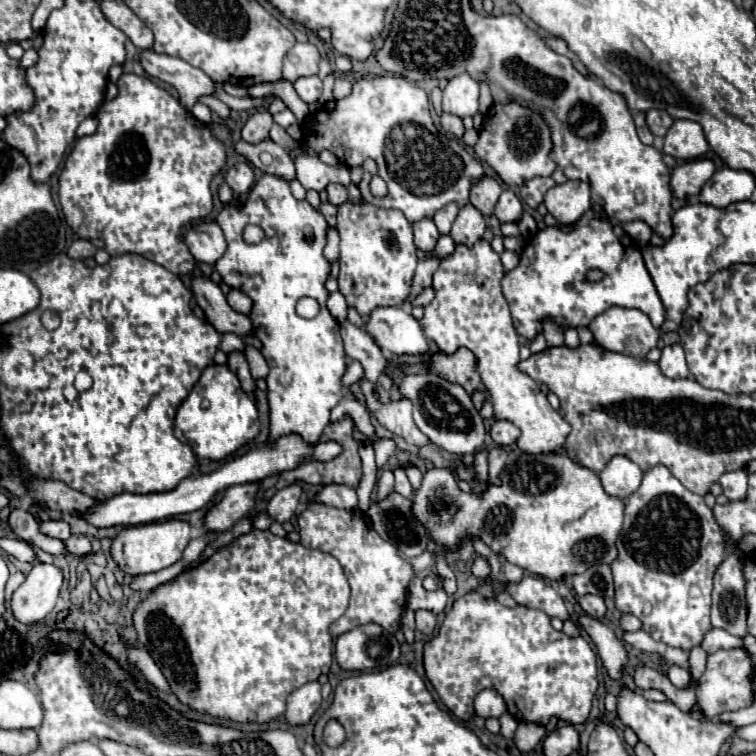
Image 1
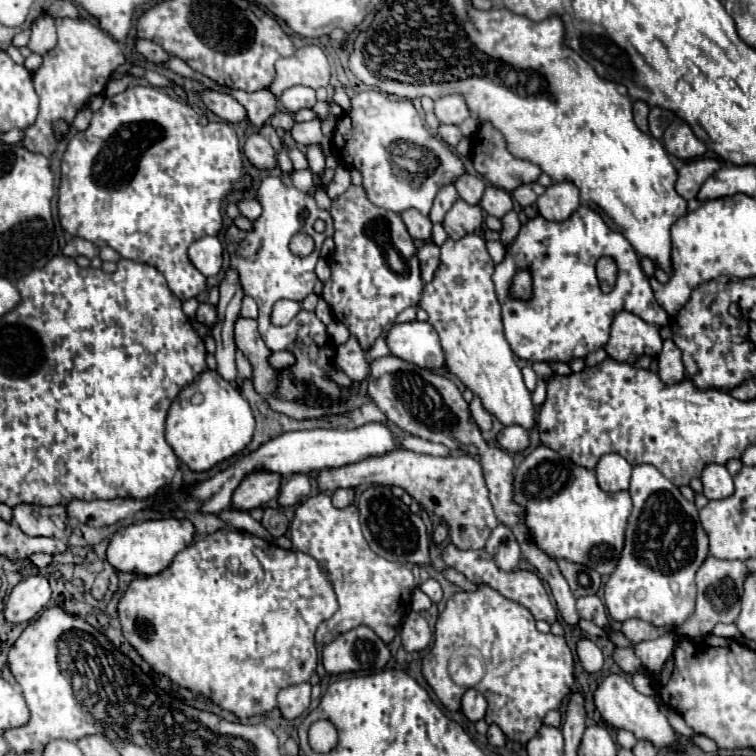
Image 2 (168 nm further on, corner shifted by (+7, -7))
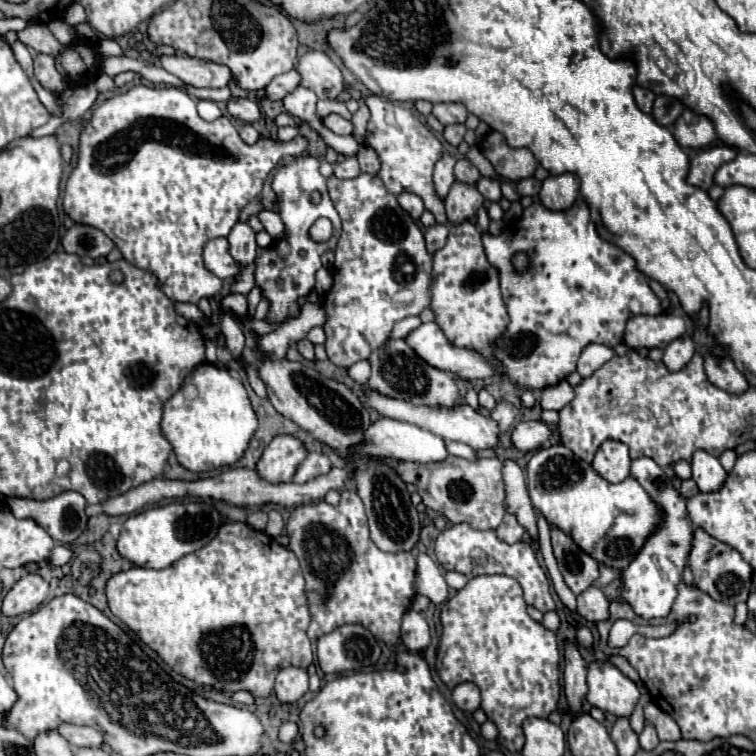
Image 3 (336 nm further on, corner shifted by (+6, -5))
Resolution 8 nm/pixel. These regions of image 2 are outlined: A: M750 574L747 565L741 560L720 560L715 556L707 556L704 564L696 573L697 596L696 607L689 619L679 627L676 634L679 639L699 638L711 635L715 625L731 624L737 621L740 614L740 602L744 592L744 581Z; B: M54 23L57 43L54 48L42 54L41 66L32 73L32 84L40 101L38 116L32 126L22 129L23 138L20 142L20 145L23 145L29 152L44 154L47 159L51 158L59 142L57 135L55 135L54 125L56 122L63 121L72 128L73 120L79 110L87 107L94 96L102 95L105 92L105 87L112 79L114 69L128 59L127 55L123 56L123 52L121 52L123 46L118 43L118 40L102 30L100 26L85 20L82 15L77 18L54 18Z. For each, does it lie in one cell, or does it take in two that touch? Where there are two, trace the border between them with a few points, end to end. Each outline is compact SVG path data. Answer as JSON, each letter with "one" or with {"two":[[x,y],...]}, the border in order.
{"A":"one","B":"one"}

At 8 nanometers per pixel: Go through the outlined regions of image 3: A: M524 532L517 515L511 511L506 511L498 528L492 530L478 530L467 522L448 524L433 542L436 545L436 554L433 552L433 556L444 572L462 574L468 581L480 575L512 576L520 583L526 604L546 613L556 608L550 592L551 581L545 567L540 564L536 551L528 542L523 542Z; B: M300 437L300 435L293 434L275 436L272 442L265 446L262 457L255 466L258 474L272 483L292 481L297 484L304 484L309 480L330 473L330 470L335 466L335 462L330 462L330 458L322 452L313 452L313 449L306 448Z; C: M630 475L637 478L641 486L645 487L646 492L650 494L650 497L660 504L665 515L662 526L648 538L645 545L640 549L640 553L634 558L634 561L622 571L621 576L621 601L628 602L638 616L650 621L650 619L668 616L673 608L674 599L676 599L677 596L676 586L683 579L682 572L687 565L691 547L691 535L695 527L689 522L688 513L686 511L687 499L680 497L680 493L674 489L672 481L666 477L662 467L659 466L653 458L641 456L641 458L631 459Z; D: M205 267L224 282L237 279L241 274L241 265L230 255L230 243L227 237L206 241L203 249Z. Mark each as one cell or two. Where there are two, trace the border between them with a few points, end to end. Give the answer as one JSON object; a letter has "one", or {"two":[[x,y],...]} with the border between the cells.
{"A":{"two":[[495,529],[495,533],[507,542],[522,540]]},"B":{"two":[[309,450],[304,460],[295,470],[291,480]]},"C":"one","D":"one"}

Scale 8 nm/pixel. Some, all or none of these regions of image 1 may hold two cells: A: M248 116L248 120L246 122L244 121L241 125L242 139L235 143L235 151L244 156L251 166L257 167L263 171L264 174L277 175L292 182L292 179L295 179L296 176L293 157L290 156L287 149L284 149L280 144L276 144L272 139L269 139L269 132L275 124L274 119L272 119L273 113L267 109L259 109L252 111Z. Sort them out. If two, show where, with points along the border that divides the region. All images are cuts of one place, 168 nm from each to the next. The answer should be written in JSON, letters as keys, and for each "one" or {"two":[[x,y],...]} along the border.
{"A":{"two":[[268,138],[266,137],[254,143],[241,140]]}}

